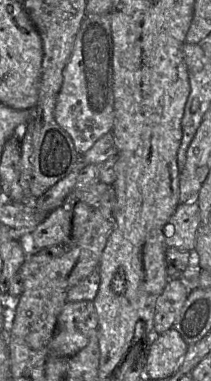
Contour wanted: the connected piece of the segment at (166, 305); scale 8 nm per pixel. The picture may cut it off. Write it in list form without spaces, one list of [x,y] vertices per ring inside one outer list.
[[[169,278],[162,294],[156,301],[153,324],[156,336],[172,328],[189,292],[178,278]]]

